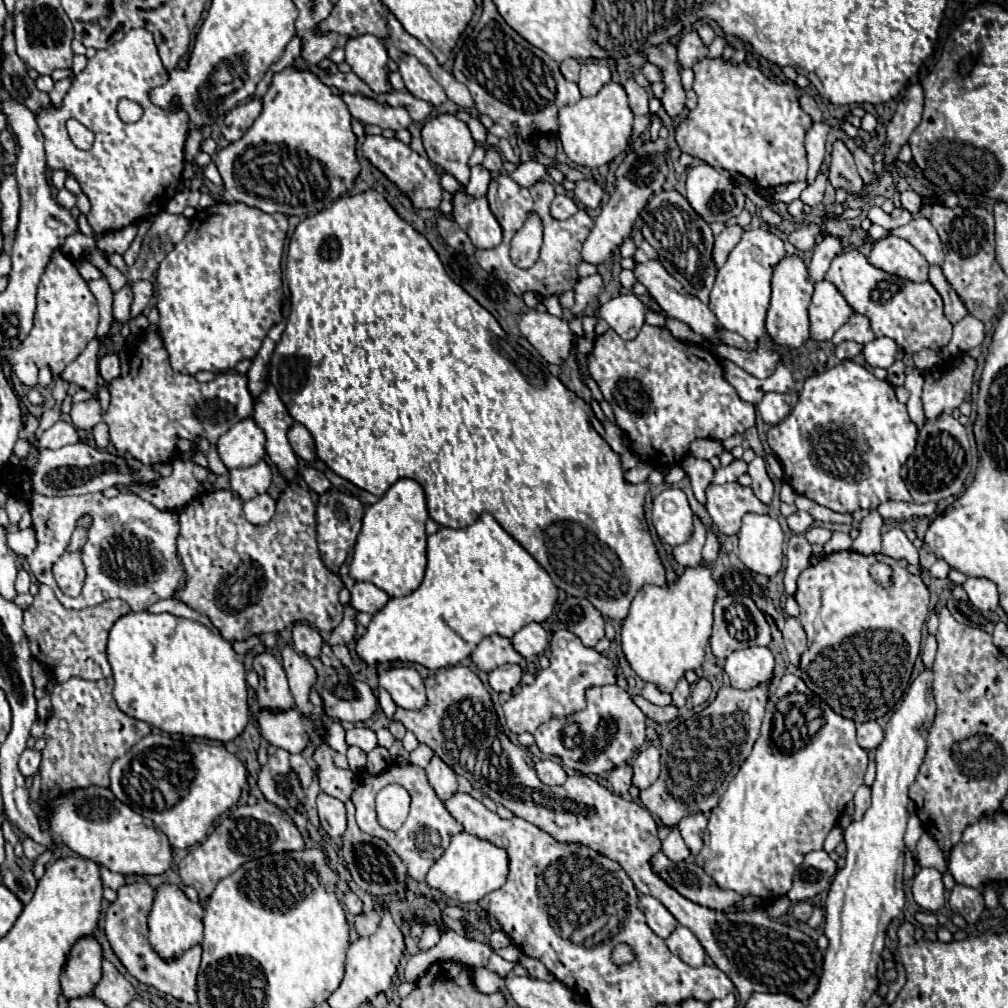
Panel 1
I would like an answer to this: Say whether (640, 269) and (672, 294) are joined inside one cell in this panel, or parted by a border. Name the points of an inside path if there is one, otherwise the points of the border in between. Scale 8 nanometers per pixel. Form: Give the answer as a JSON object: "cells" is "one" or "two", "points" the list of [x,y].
{"cells":"one","points":[[667,291]]}

